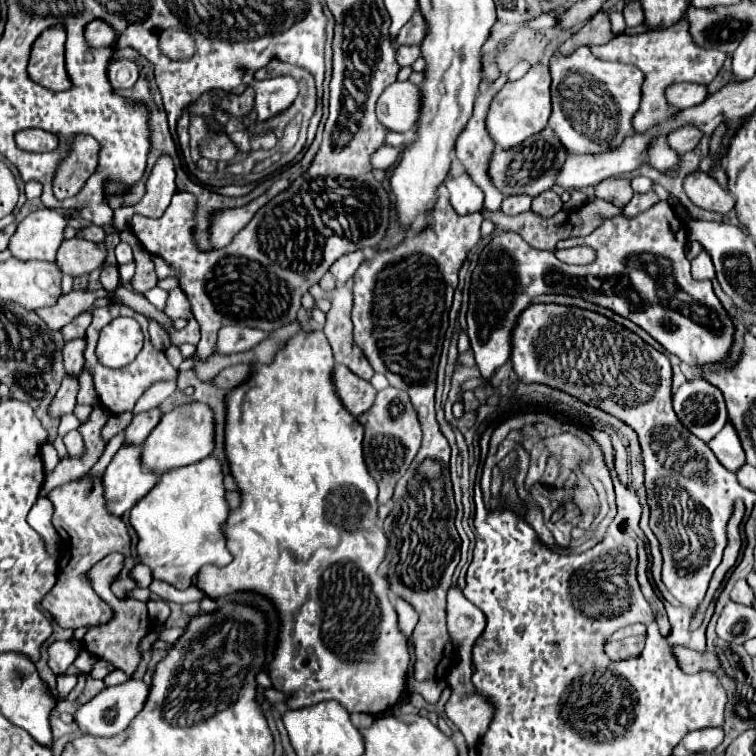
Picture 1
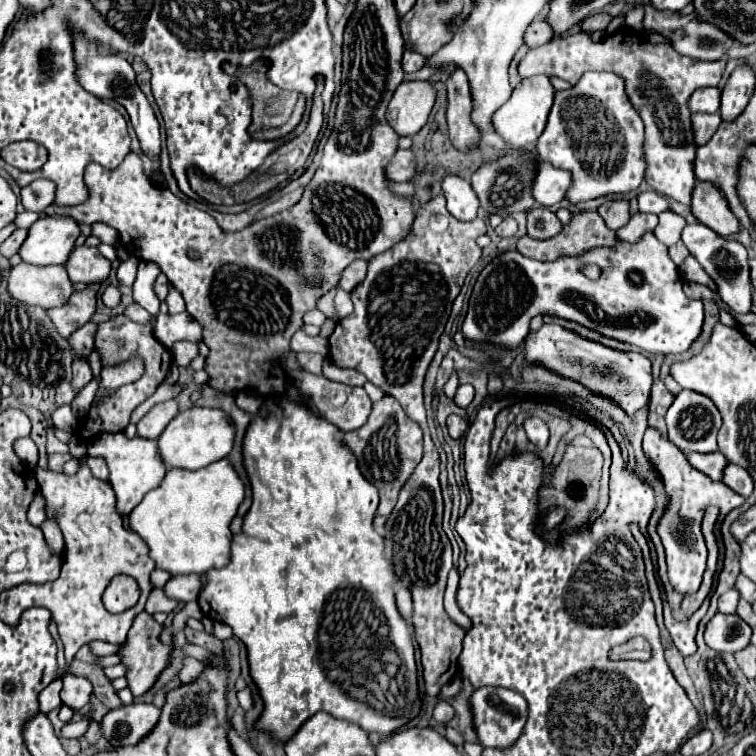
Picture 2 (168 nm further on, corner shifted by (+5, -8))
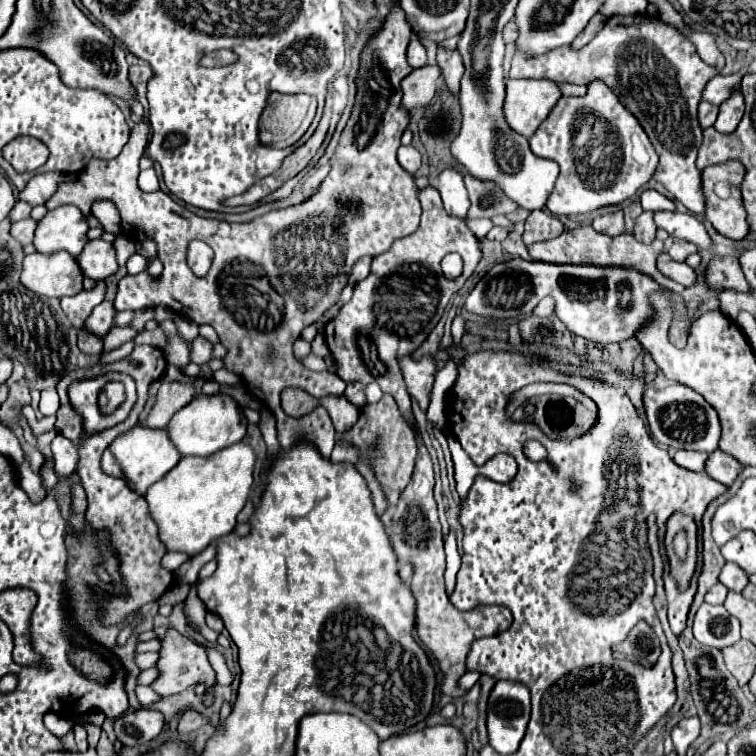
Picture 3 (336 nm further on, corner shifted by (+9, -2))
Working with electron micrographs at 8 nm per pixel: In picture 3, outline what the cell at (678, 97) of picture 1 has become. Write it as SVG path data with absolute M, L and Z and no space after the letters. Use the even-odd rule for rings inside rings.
M744 72L732 74L732 76L720 76L720 74L714 76L714 78L706 84L706 88L704 88L704 92L702 92L702 100L710 102L710 104L722 104L722 102L730 96L732 88L740 84L742 74L744 74Z

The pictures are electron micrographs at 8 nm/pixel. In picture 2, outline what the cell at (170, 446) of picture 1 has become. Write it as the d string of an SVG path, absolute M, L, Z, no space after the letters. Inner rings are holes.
M194 406L190 410L180 412L166 426L162 436L158 438L158 448L166 466L184 468L184 470L200 470L212 462L226 458L234 446L234 436L236 436L234 424L224 410Z

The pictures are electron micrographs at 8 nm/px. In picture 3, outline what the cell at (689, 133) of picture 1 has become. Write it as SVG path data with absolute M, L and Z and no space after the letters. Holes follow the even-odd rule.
M700 102L698 106L698 122L702 128L708 128L716 122L716 116L718 116L718 106L710 104L710 102Z

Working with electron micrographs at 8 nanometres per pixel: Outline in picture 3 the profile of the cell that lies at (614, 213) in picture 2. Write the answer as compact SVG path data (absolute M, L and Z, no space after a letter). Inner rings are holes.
M616 210L616 212L610 212L610 214L598 216L598 218L594 218L592 226L594 226L594 230L598 230L602 234L618 236L618 234L624 232L624 214L622 214L622 210Z

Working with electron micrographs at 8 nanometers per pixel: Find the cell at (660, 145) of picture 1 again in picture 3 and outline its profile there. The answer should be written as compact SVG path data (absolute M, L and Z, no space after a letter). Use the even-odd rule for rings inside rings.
M612 16L596 38L580 50L560 46L542 56L528 56L518 50L510 68L510 78L548 78L552 82L570 84L588 84L594 78L602 78L618 94L620 102L638 118L660 156L652 178L694 214L704 212L700 170L694 164L702 144L696 108L702 88L716 74L718 70L706 64L696 54L696 48L670 24L650 16Z

